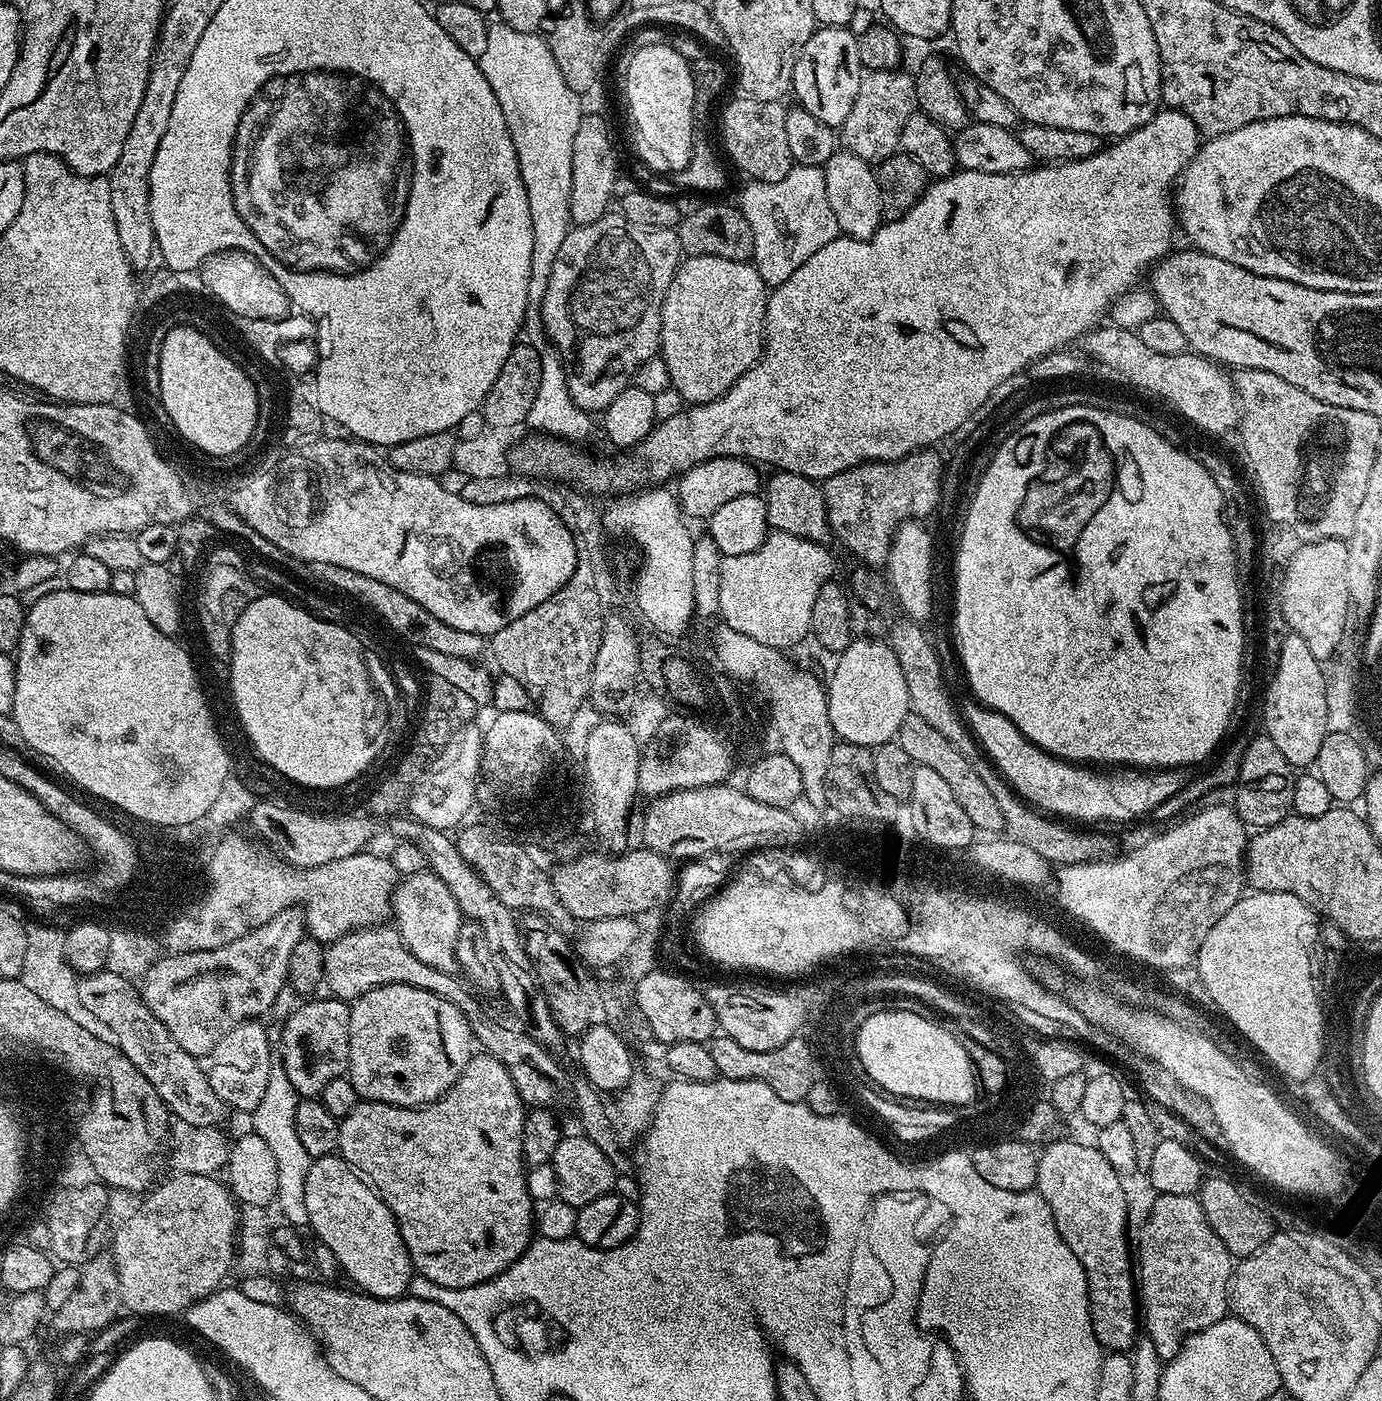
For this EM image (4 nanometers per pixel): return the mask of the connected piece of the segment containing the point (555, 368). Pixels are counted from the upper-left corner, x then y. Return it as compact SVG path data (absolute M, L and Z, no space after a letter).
M503 22L493 23L489 27L486 34L486 50L478 58L478 63L486 82L490 82L490 90L494 90L494 98L498 98L498 106L502 106L502 114L506 114L506 126L510 130L514 150L518 154L518 170L522 174L522 186L526 186L526 202L530 202L530 226L534 226L534 251L530 254L528 309L524 315L522 332L527 343L540 352L542 382L538 386L537 397L534 398L526 424L527 427L544 431L541 433L549 437L580 442L576 440L582 440L589 434L592 418L572 397L560 353L550 343L550 337L545 329L542 309L546 298L546 286L550 282L550 270L554 270L558 249L562 246L568 229L573 227L570 218L572 163L574 162L574 133L578 130L582 115L581 97L574 90L570 90L570 86L566 86L566 78L562 70L558 70L558 62L543 38L529 32L519 32Z

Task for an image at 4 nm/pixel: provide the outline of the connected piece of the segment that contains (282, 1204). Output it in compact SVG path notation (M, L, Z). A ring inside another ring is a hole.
M274 1060L271 1064L268 1084L258 1106L250 1114L252 1119L251 1131L266 1141L269 1149L273 1151L277 1163L278 1190L276 1194L276 1206L279 1206L282 1217L292 1227L305 1227L309 1220L306 1212L306 1175L309 1174L313 1157L306 1153L298 1139L297 1130L294 1127L295 1111L300 1097L290 1080L286 1077L283 1063Z

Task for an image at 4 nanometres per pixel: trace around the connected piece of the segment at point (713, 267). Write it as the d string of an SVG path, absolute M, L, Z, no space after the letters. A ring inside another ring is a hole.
M689 256L676 269L676 277L670 282L662 306L660 350L658 354L666 362L666 370L670 370L670 382L674 392L677 392L685 400L683 402L685 405L691 406L714 402L719 396L725 396L730 390L730 386L734 386L734 382L738 382L738 378L742 378L742 374L746 374L746 370L750 370L756 364L756 361L760 359L766 347L764 342L764 319L766 318L769 291L768 285L764 283L763 278L758 274L755 263L752 262L727 260L726 258L714 258L713 256Z

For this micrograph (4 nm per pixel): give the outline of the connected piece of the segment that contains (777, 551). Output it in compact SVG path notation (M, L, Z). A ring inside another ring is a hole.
M772 530L762 546L758 546L758 550L750 550L750 554L725 556L722 562L722 587L718 597L719 615L724 616L723 623L738 634L746 634L746 638L754 638L754 642L762 642L762 646L792 650L788 648L794 647L803 636L809 635L810 614L814 610L818 590L822 590L822 586L833 579L832 556L828 550L823 544Z

